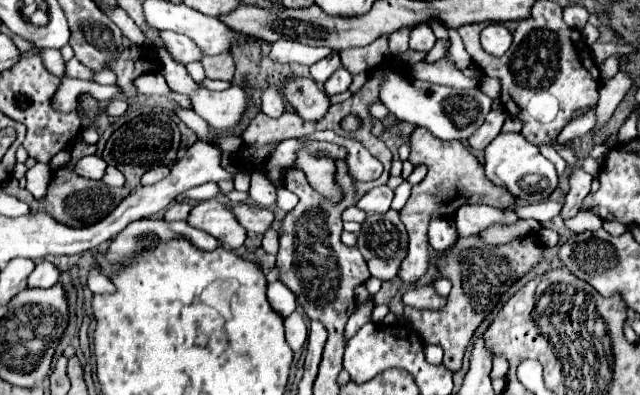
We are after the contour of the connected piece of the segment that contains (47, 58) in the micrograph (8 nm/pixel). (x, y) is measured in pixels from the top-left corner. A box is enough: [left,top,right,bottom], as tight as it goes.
[22,48,64,78]

